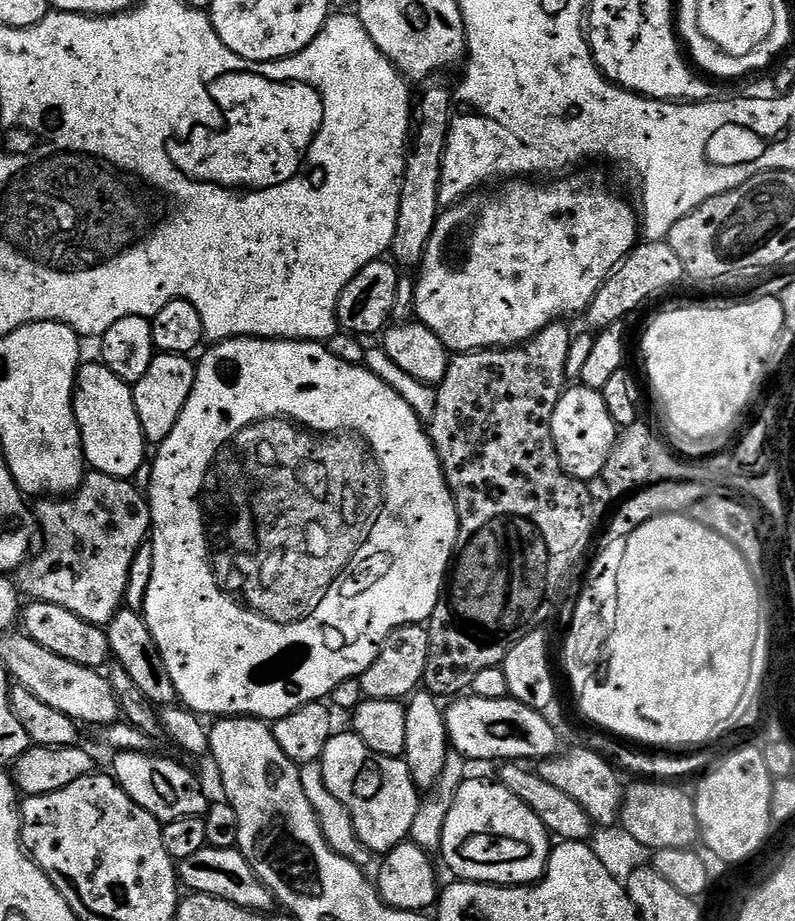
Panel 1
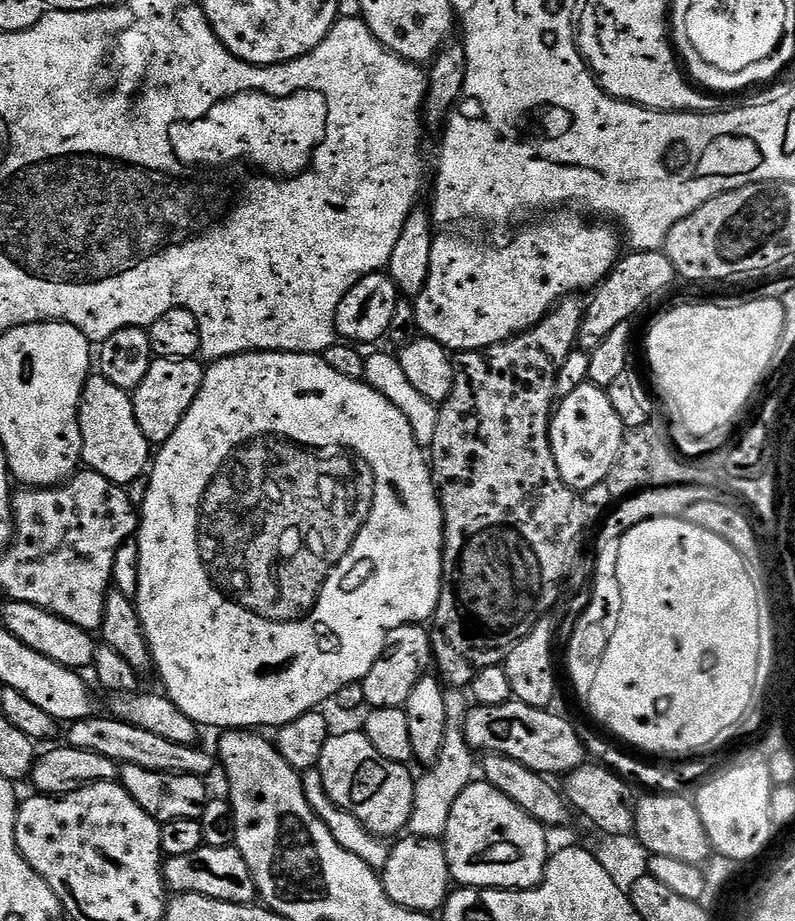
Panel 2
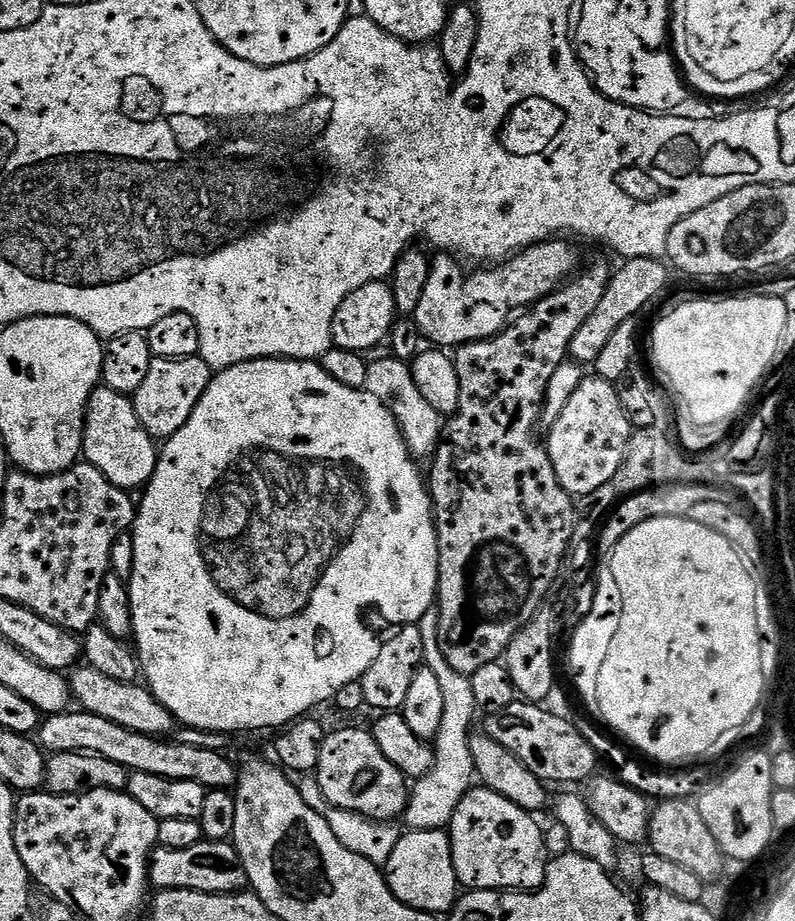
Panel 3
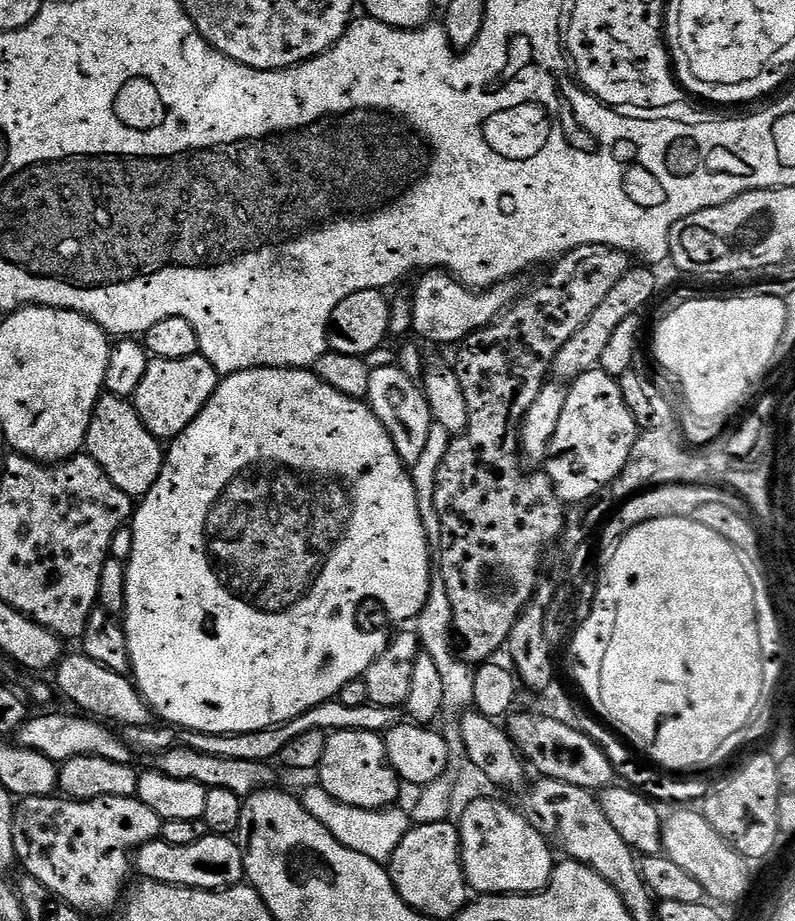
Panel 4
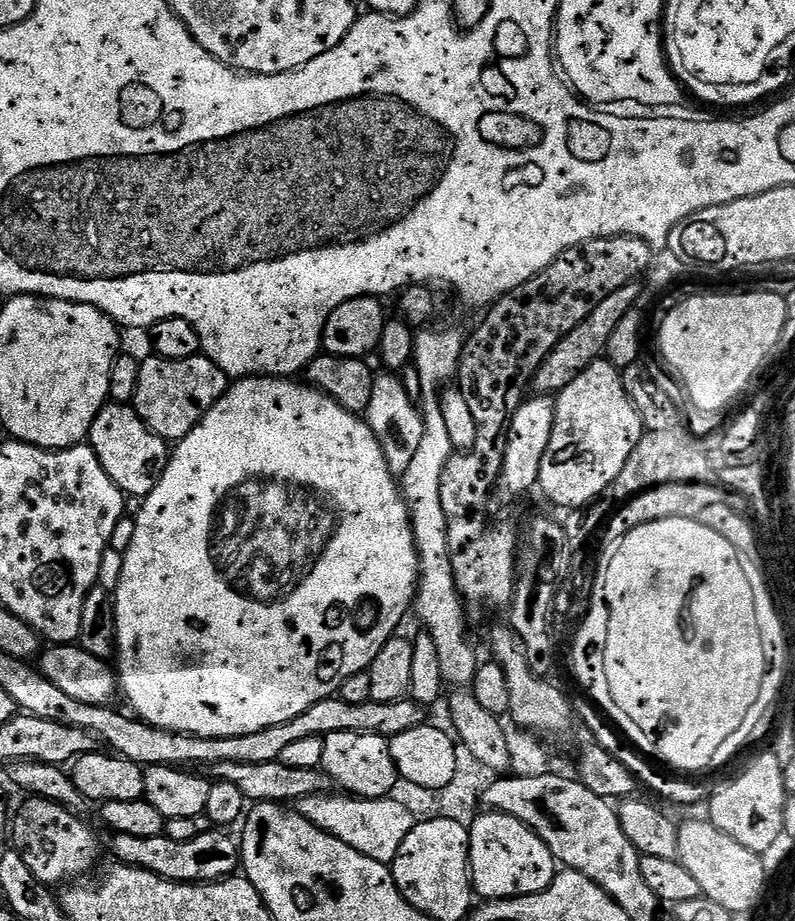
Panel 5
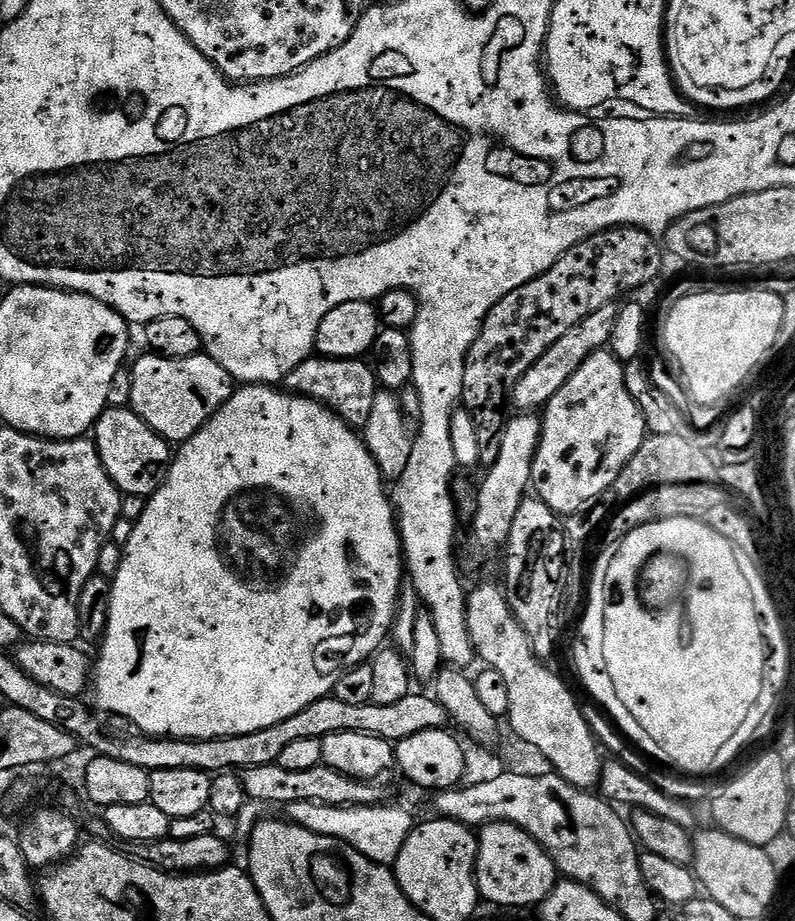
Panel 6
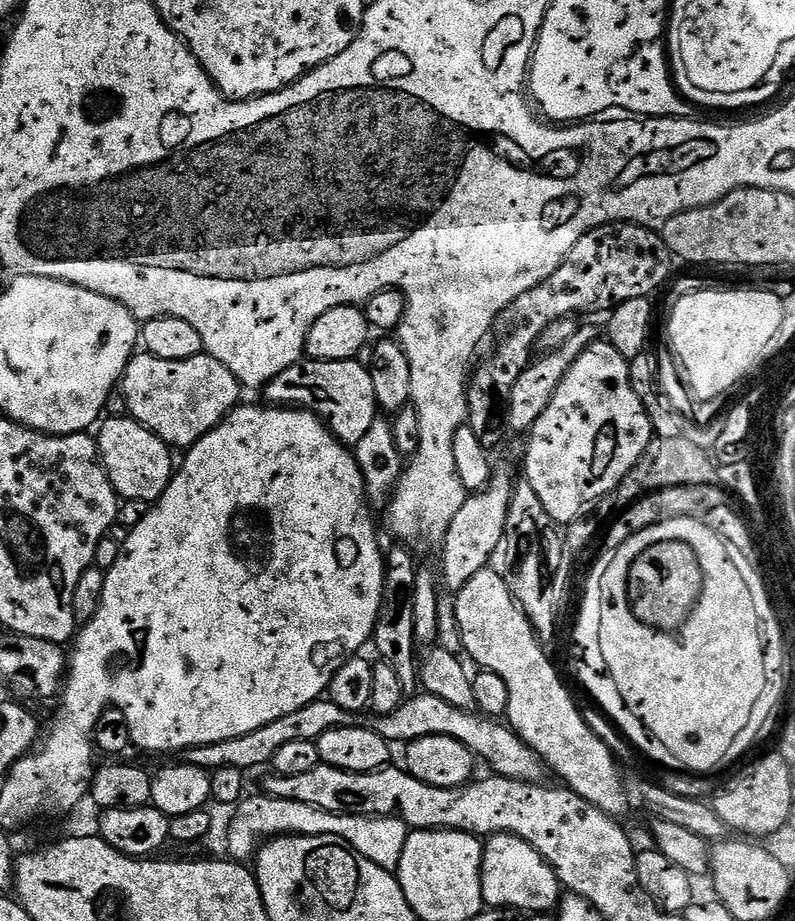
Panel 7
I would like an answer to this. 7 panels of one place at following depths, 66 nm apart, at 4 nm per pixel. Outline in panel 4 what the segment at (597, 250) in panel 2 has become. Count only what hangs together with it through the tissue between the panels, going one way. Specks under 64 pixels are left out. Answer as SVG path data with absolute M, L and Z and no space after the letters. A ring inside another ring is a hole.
M440 270L435 274L424 274L420 285L416 288L416 296L411 297L412 302L412 327L415 335L420 335L421 341L429 340L432 344L453 344L459 345L463 340L475 332L477 328L484 328L491 324L506 307L506 300L499 296L496 290L469 290L456 279L455 276Z

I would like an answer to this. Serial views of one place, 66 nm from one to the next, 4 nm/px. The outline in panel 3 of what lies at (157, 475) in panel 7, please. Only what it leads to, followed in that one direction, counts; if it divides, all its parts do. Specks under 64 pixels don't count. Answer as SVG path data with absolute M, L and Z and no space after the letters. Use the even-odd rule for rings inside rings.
M103 386L92 391L84 413L83 459L92 464L114 486L125 490L143 489L151 480L158 459L158 444L138 422L135 403L129 397Z

